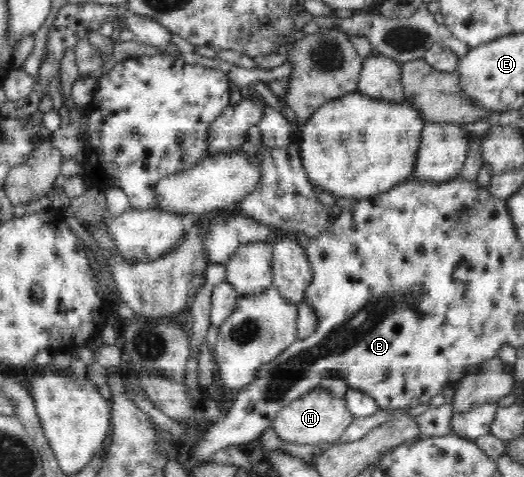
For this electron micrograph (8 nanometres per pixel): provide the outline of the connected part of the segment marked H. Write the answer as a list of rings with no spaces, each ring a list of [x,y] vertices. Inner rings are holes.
[[[318,386],[311,393],[305,394],[303,398],[297,398],[291,404],[287,404],[279,412],[272,427],[277,437],[285,443],[295,445],[331,443],[333,445],[351,425],[353,418],[353,414],[347,409],[345,398],[338,398]]]

